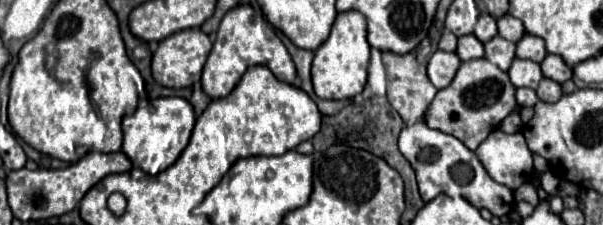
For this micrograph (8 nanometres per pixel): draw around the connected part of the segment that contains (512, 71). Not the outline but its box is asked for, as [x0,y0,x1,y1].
[509,58,543,88]

